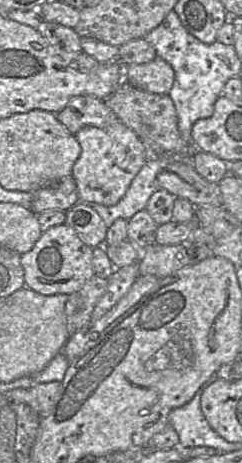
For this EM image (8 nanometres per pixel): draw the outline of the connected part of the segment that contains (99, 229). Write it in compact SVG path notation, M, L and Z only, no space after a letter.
M77 202L66 211L65 224L73 228L88 246L104 246L109 227L99 213L84 202Z

